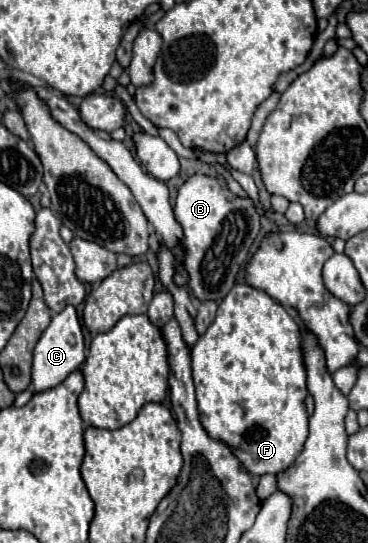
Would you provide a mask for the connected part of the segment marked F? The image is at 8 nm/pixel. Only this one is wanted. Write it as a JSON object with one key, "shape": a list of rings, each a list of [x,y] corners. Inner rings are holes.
{"shape":[[[235,284],[219,304],[215,322],[193,346],[191,360],[199,416],[207,434],[227,444],[249,474],[277,474],[289,468],[309,434],[305,410],[307,370],[303,362],[303,334],[297,320],[265,292],[247,284]]]}

